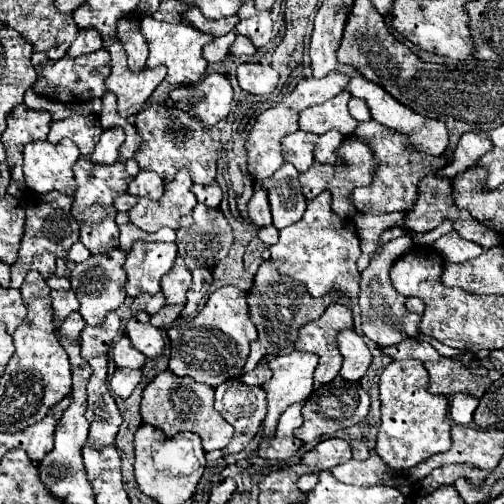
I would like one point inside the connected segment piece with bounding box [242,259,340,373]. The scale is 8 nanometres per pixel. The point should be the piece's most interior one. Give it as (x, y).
(278, 306)

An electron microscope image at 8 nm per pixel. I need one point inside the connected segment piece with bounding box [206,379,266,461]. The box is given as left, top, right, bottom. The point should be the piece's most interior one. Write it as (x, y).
(243, 406)

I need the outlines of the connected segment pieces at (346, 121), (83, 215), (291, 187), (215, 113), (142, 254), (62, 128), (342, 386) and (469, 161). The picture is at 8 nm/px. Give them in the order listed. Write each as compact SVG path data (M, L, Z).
M342 91L334 99L328 99L322 105L304 109L300 113L300 129L314 135L322 135L330 129L336 129L342 135L354 133L358 121L352 119L352 115L348 113L348 107L346 107L348 99L350 99L350 93Z
M80 157L74 163L74 177L78 183L78 189L74 193L72 215L76 217L80 225L80 241L92 255L108 253L116 249L118 247L118 225L114 223L116 209L112 207L112 199L126 193L132 177L126 177L126 169L122 161L116 161L114 165L94 165L92 161L86 161L86 157Z
M284 163L270 179L264 181L262 187L268 191L276 229L284 229L302 219L306 211L306 199L302 197L298 171L294 165Z
M208 75L200 83L178 87L170 93L174 107L190 113L204 123L204 127L214 127L222 121L232 103L232 87L224 75Z
M136 241L126 255L126 293L136 297L140 293L158 293L160 279L166 275L178 255L176 243L142 243Z
M72 115L60 121L52 121L48 141L58 143L60 139L72 139L82 155L90 155L102 135L102 125L96 115Z
M338 375L334 381L330 381L326 385L320 385L318 389L314 389L312 395L306 399L306 403L302 405L304 423L302 423L302 427L296 429L294 435L302 443L310 443L310 441L320 439L320 437L332 437L336 431L360 423L368 415L368 407L370 407L370 397L360 387L360 383L358 381L356 383L346 381L346 379L342 379Z
M474 131L464 133L464 135L460 137L460 143L458 143L456 151L454 151L454 159L452 159L446 167L440 169L438 175L452 179L452 177L456 177L458 173L474 167L476 161L478 161L486 151L490 151L490 149L492 149L492 145L490 145L488 133L474 133Z

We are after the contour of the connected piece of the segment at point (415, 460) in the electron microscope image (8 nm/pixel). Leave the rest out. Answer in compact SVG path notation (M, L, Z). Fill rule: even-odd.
M392 361L380 377L380 401L382 425L376 439L376 453L390 469L412 469L424 459L450 449L450 429L454 425L450 417L450 401L444 395L432 395L428 391L428 371L420 361Z

